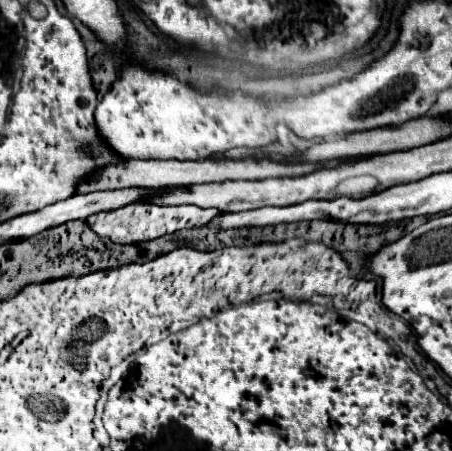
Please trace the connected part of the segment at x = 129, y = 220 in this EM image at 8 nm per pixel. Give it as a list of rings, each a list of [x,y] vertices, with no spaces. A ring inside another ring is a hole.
[[[128,204],[124,208],[112,210],[112,212],[98,212],[96,216],[88,216],[86,222],[90,224],[90,228],[104,238],[110,238],[112,242],[118,244],[136,244],[136,242],[144,242],[144,240],[152,240],[182,228],[200,228],[206,226],[214,216],[218,216],[220,212],[216,208],[198,208],[192,204],[186,206],[154,206],[154,204]]]

